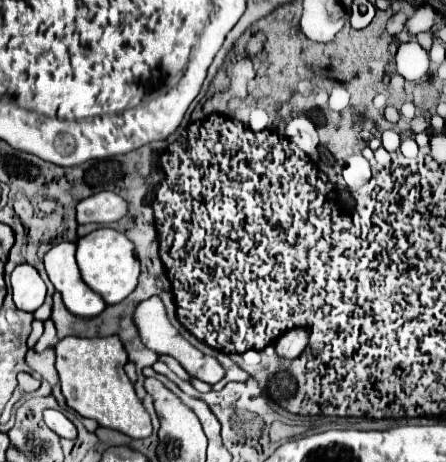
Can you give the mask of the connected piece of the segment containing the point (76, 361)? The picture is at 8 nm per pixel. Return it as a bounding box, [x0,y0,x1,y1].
[55,335,151,439]

